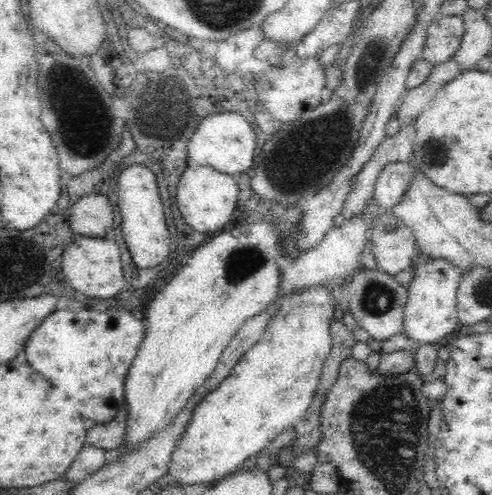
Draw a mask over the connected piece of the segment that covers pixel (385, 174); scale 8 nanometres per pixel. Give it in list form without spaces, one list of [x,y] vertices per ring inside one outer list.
[[[410,162],[387,164],[378,175],[373,188],[373,197],[379,206],[390,213],[391,209],[405,195],[409,180],[413,175]]]

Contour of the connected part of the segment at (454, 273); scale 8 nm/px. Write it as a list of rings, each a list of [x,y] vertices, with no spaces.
[[[443,258],[429,259],[424,266],[418,266],[412,282],[407,286],[408,300],[404,306],[404,332],[420,344],[439,342],[458,330],[457,290],[462,270]]]

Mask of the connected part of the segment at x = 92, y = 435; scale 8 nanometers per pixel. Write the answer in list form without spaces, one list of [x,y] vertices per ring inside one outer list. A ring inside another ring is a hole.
[[[121,408],[110,422],[97,424],[92,430],[88,430],[86,444],[107,449],[112,454],[124,442],[126,418],[128,418],[128,409]]]

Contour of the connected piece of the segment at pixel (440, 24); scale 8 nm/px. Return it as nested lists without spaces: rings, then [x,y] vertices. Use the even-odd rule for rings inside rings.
[[[438,16],[427,28],[423,58],[434,66],[447,61],[460,48],[464,36],[464,19],[458,16]]]

